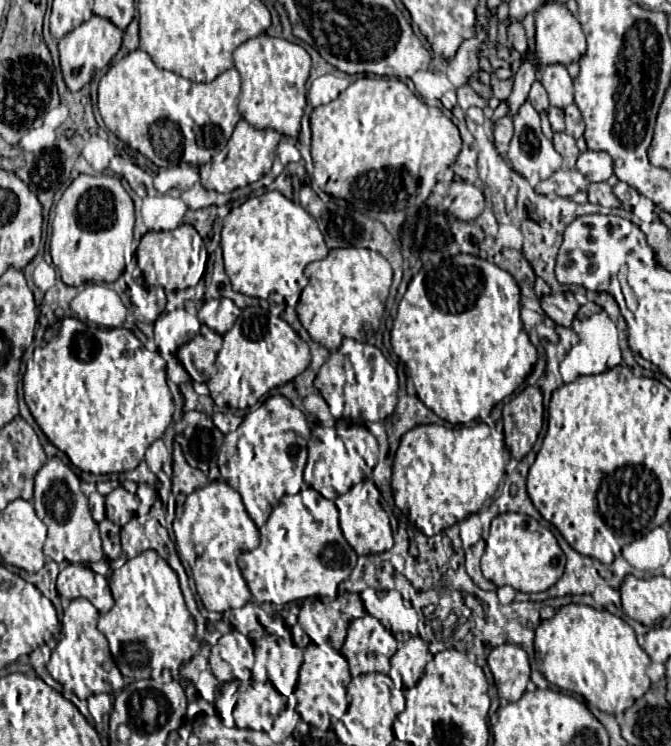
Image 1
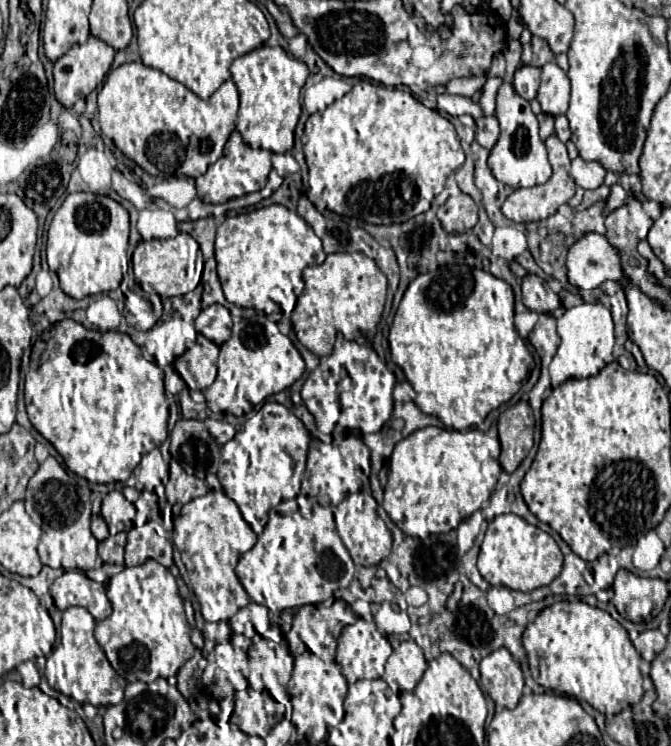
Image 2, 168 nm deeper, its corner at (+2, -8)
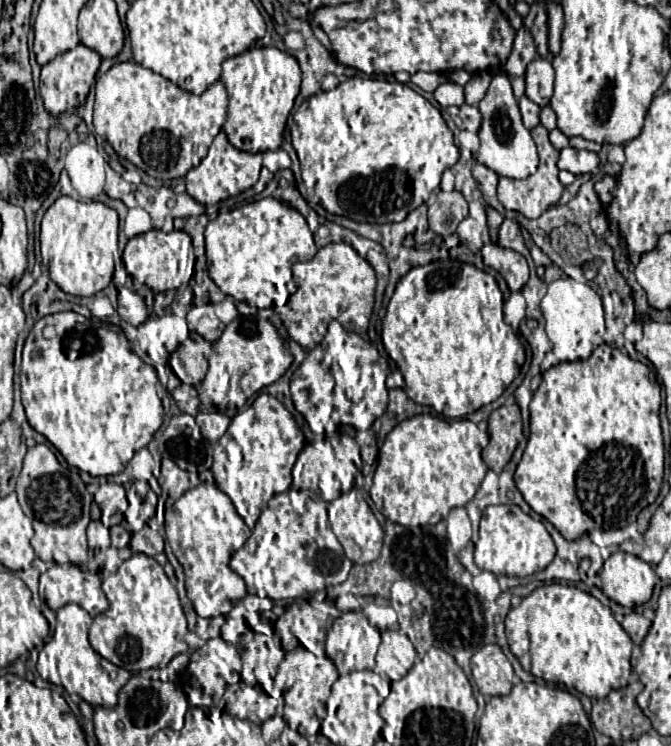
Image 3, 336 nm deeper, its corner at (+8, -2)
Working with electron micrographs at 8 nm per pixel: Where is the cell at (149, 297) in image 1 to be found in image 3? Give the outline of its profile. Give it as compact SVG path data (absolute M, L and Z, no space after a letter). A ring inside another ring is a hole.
M122 287L118 292L117 312L125 322L139 326L152 313L153 302L154 293L151 290L146 292L146 296L142 296L131 289Z

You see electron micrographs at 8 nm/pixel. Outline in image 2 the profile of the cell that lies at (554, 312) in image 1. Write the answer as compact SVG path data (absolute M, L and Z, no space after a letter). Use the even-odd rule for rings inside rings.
M527 274L521 280L521 290L523 290L523 304L529 310L553 312L557 306L561 306L559 296L549 288L549 284L543 278L535 274Z

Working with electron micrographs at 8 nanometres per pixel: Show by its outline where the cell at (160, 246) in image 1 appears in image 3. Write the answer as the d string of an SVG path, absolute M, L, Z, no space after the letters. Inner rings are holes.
M149 230L127 242L123 250L123 262L133 280L147 284L153 292L165 292L165 290L179 288L181 284L187 284L189 278L193 277L195 254L191 238L183 230L173 230L169 234L161 230Z

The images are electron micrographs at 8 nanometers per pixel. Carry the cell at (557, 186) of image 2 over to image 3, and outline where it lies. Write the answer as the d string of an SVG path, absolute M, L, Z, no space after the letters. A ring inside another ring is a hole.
M535 126L531 130L531 136L537 144L539 150L539 158L541 164L537 168L535 174L531 174L525 180L511 180L511 178L499 178L499 188L497 188L497 198L499 202L505 206L505 210L513 210L523 214L525 218L539 218L549 206L557 204L561 194L563 194L563 184L559 182L559 168L557 168L557 160L559 160L559 150L551 144L549 140L549 132L545 130L545 126Z

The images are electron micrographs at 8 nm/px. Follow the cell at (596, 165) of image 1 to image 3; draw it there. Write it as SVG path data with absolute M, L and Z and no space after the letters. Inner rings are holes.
M571 146L561 150L561 158L557 162L559 170L567 170L575 176L579 174L589 174L599 166L599 156L589 150L575 150Z

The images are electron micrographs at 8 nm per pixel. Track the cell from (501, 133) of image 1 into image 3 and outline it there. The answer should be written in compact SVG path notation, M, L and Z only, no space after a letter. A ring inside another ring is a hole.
M463 104L463 106L459 108L459 118L461 118L465 130L469 130L469 132L479 132L479 128L481 128L481 112L479 112L477 106Z

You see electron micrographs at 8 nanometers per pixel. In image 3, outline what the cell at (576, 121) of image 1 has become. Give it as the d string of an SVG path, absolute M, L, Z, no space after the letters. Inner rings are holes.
M545 106L545 108L541 110L541 124L543 124L547 130L557 128L557 116L555 116L555 112L553 112L551 106Z

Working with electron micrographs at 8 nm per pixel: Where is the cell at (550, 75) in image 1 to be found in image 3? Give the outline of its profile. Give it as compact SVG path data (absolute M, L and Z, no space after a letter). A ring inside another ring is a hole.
M535 58L525 72L525 96L531 98L535 104L549 106L549 100L553 96L553 66L549 60Z

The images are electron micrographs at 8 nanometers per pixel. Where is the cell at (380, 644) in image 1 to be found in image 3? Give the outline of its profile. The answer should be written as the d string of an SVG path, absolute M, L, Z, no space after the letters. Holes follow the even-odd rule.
M345 612L327 632L325 652L339 674L349 674L353 670L373 670L379 644L379 630L369 624L363 612Z

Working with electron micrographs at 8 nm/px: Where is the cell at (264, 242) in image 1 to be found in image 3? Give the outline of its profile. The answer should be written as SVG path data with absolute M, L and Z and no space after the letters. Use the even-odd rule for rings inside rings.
M275 198L245 204L219 214L205 228L207 266L213 282L223 294L257 308L281 308L297 290L291 266L317 254L313 234L301 214Z

